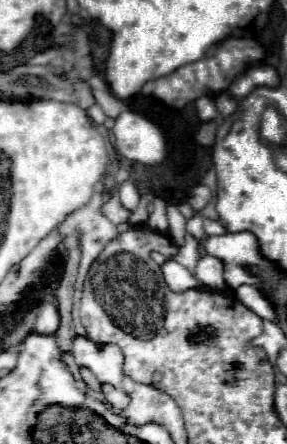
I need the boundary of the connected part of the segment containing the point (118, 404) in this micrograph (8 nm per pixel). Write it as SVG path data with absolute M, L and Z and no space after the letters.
M101 385L101 391L103 391L105 399L111 403L113 409L123 411L123 409L129 405L129 395L127 395L125 391L115 389L115 387L111 387L111 385Z

